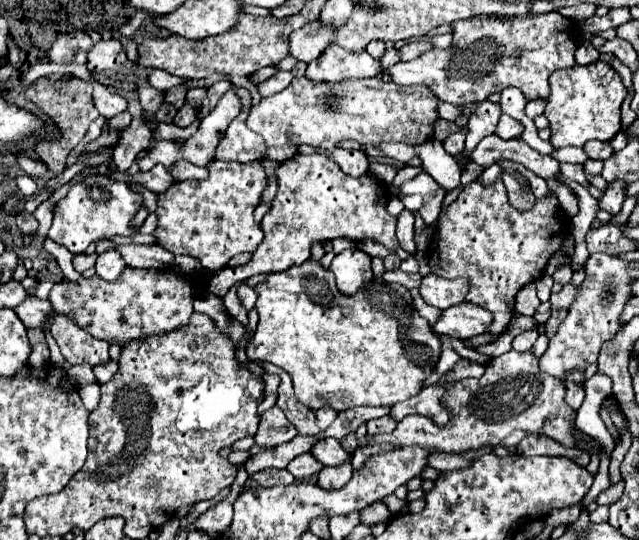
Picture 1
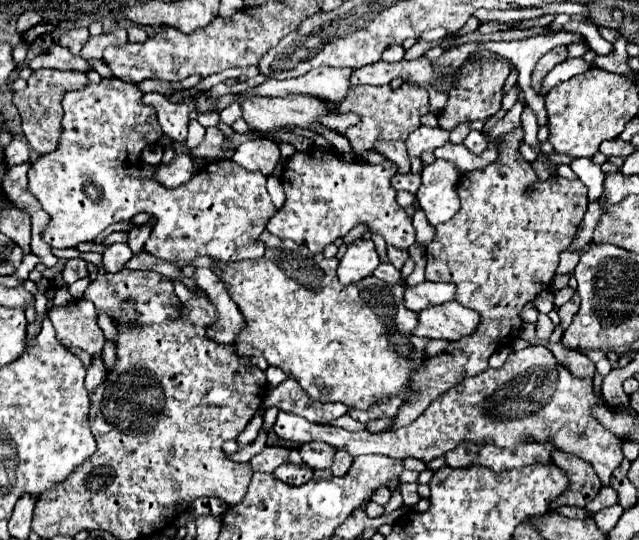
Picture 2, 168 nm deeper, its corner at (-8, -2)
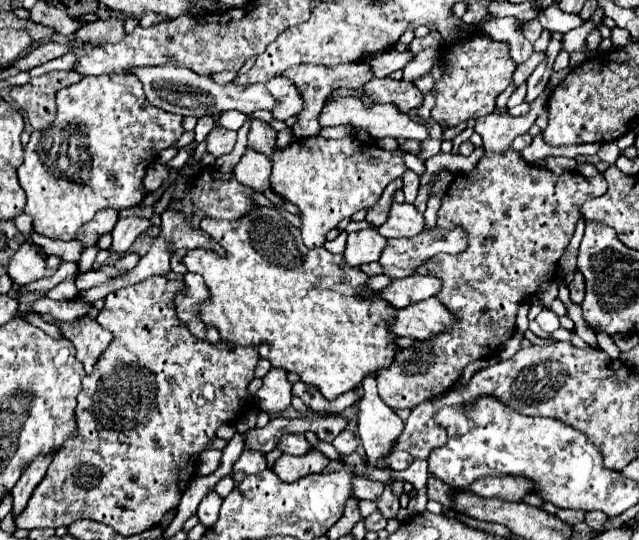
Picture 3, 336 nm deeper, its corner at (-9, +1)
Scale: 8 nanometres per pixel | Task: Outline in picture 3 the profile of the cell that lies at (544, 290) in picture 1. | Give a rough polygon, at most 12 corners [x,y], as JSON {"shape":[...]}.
{"shape":[[548,309],[538,313],[536,323],[552,333],[560,327],[558,317]]}

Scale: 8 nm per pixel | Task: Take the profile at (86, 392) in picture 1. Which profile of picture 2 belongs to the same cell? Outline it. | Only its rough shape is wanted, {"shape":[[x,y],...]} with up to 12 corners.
{"shape":[[95,356],[87,370],[85,388],[89,394],[103,384],[107,372]]}

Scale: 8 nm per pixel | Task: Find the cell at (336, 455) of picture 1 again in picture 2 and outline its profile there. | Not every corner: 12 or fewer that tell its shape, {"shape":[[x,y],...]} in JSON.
{"shape":[[323,442],[299,446],[299,454],[313,470],[331,466],[337,448]]}

